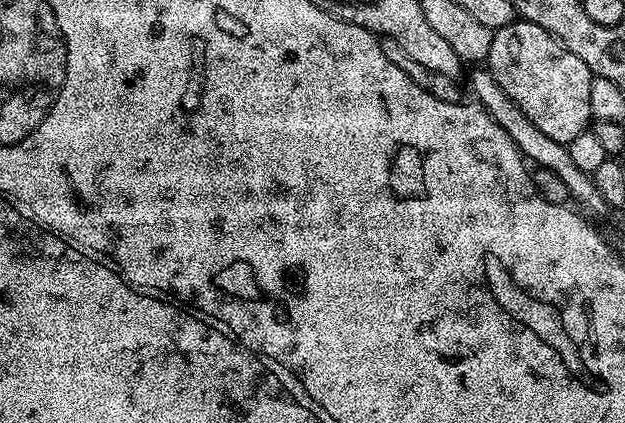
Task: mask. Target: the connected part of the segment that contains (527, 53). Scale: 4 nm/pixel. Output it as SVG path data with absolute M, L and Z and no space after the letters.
M515 19L507 26L496 29L491 42L489 59L487 61L489 73L503 86L503 90L523 110L523 114L547 134L547 138L555 138L555 142L568 146L579 134L583 134L590 127L593 115L591 114L591 82L593 71L580 58L575 58L571 50L567 50L543 26L535 26L530 20Z

